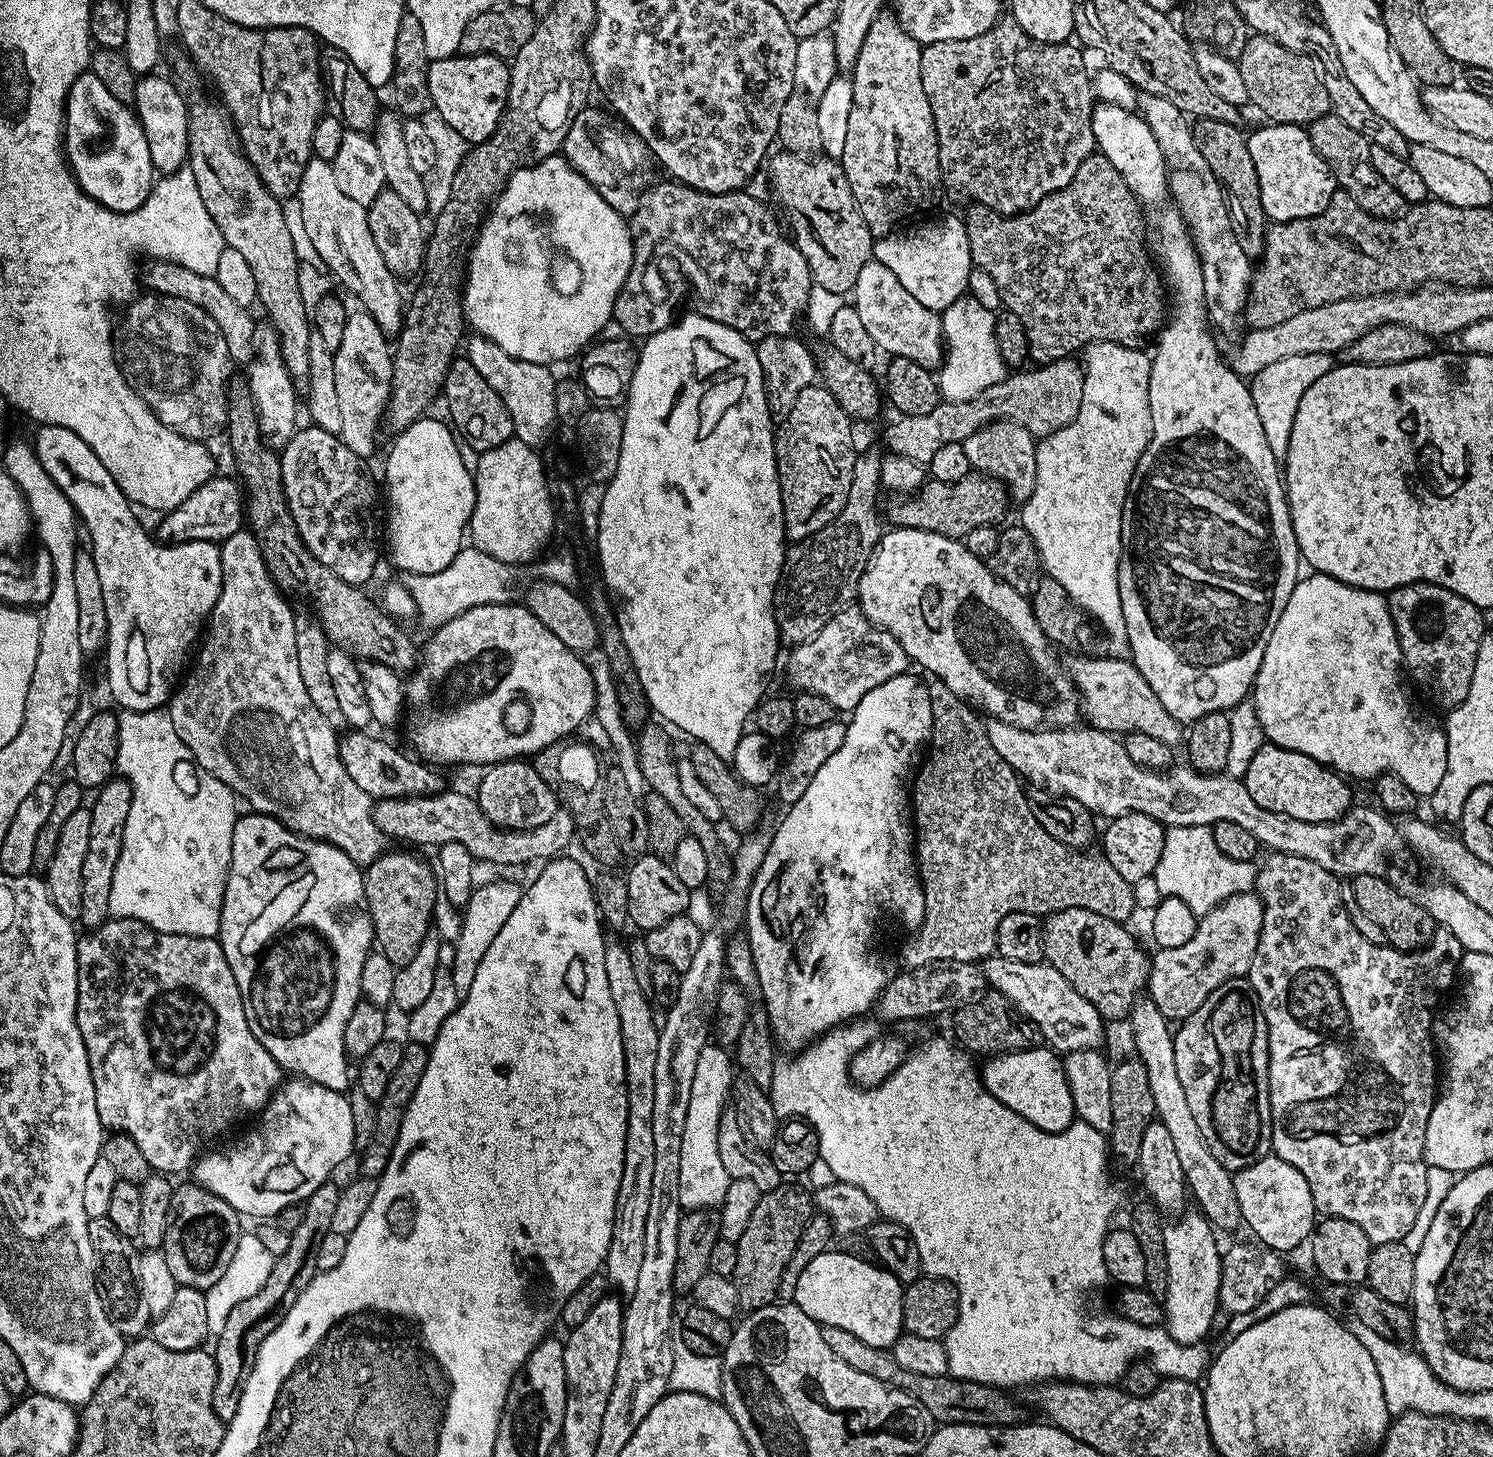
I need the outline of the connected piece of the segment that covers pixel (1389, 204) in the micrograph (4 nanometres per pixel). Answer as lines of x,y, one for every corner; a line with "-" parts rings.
1331,114
1307,125
1307,130
1314,150
1318,150
1318,154
1330,166
1337,185
1348,192
1350,198
1354,198
1354,202
1358,202
1358,206
1366,210
1366,214
1387,220
1405,211
1406,205
1402,194
1398,194
1398,190
1394,190
1394,186
1390,186
1390,182
1386,182
1386,178
1378,174
1370,160
1371,144
1362,134
1358,134
1358,130
1346,126
1342,118

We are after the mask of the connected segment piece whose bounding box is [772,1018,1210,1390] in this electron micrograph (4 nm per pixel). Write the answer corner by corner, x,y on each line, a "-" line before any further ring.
856,1018
849,1023
841,1024
839,1028
831,1028
819,1040
808,1045
793,1060
781,1059
774,1070
773,1085
780,1084
779,1096
773,1099
772,1105
780,1118
803,1118
812,1125
818,1134
820,1158
824,1159
831,1170
834,1170
837,1180
850,1182
858,1186
858,1190
866,1190
866,1195
874,1201
877,1213
885,1220
893,1220
906,1230
918,1242
918,1258
922,1258
924,1272
930,1276
938,1276
941,1280
948,1280
960,1293
960,1309
954,1326
944,1337
948,1375
953,1380
969,1380
979,1384
991,1384
1005,1390
1011,1389
1011,1384
1024,1384
1035,1386
1041,1382
1071,1382
1073,1384
1090,1384
1093,1386
1115,1385
1138,1358
1146,1358
1154,1370
1161,1377
1173,1380
1182,1378
1193,1382
1199,1381
1207,1373
1210,1363
1210,1352
1204,1349
1203,1343
1183,1344
1170,1335
1167,1327
1157,1326
1147,1328
1138,1326
1138,1322
1130,1322
1128,1317
1117,1314
1115,1311
1103,1312
1092,1305
1092,1295
1096,1288
1109,1283
1108,1271
1102,1258
1102,1246
1113,1227
1112,1215
1120,1204
1120,1188
1112,1184
1108,1177
1108,1164
1110,1165
1110,1149
1105,1133
1086,1126
1086,1122
1076,1120
1060,1133
1048,1133
1032,1125
1024,1117
1020,1117
1014,1110
1008,1109
996,1097
984,1088
981,1080
981,1069
977,1061
963,1048
957,1046
951,1039
943,1040
936,1036
925,1044
905,1055
902,1066
890,1074
880,1084
873,1088
848,1086
844,1092
844,1080
849,1079
848,1065
853,1055
860,1049
875,1040
878,1029
872,1024
863,1024
864,1020

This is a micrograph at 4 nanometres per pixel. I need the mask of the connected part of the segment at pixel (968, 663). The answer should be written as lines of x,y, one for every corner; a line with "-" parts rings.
893,527
888,531
885,531
881,535
879,542
876,543
876,548
868,559
868,568
860,579
858,607
864,613
864,617
874,626
878,626
891,634
902,646
902,650
906,650
908,659
913,665
921,664
928,676
937,676
942,682
946,682
946,686
950,686
950,690
954,690
954,694
958,694
958,698
968,701
969,704
979,709
981,713
989,712
987,715
991,719
1001,720
1004,723
1025,728
1027,731
1073,727
1079,721
1076,719
1081,719
1082,716
1081,697
1077,693
1076,685
1069,678
1062,660
1059,660
1052,653
1055,652
1053,645
1049,644
1048,640
1042,634
1042,630
1032,613
1032,605
1029,597
1023,592
1014,590
1006,582
1002,582
997,578
988,569
987,563
972,554
964,542
955,540
949,536
943,536
942,534
918,530
917,528

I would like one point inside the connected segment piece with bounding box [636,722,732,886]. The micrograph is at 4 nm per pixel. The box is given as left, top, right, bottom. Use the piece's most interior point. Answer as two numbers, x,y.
657,764

